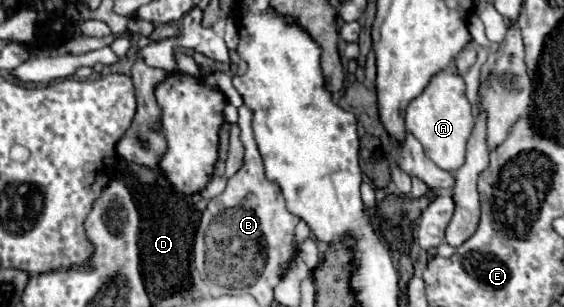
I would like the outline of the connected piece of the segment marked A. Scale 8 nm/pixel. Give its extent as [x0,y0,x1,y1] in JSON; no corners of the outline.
[406,69,474,171]

